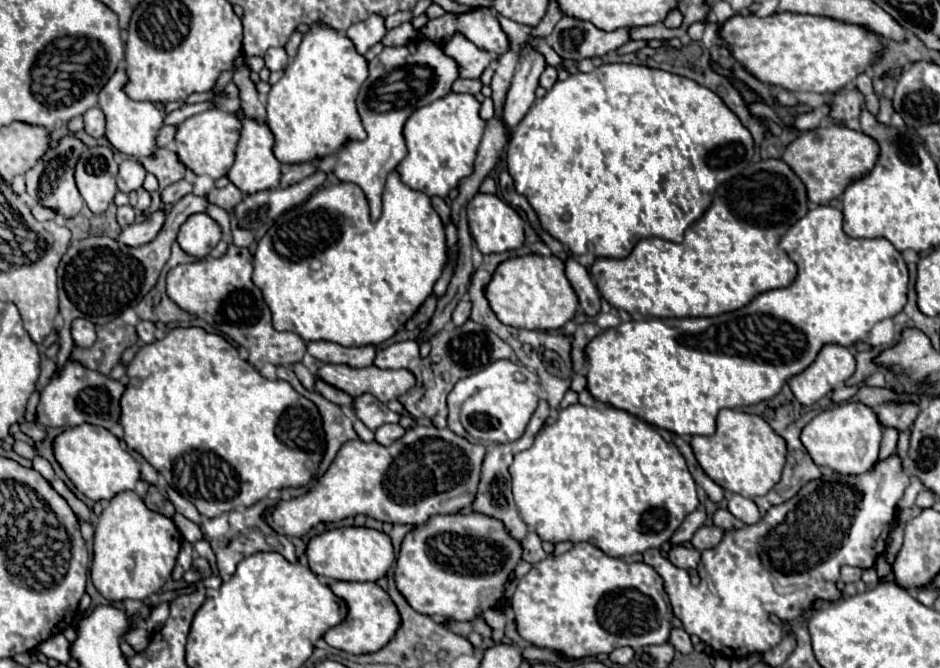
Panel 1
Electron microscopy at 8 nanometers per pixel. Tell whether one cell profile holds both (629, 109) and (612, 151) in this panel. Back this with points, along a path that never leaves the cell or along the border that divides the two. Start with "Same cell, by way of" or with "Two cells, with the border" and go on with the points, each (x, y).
Same cell, by way of (617, 149)

